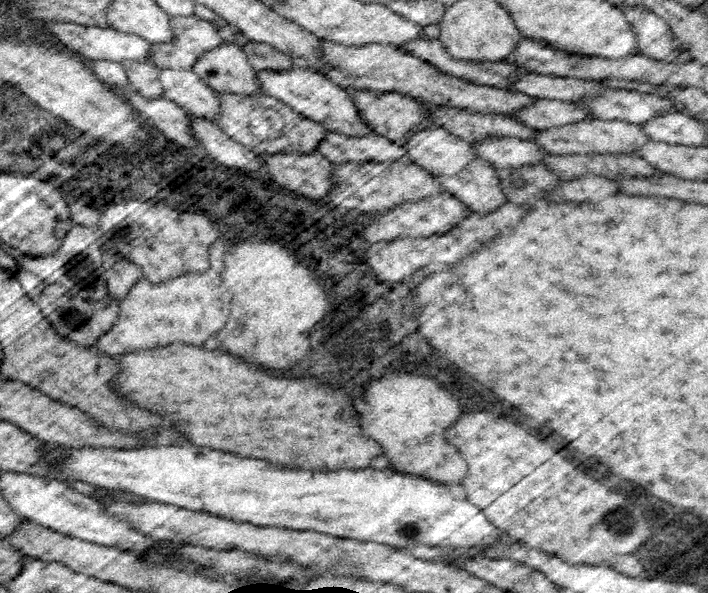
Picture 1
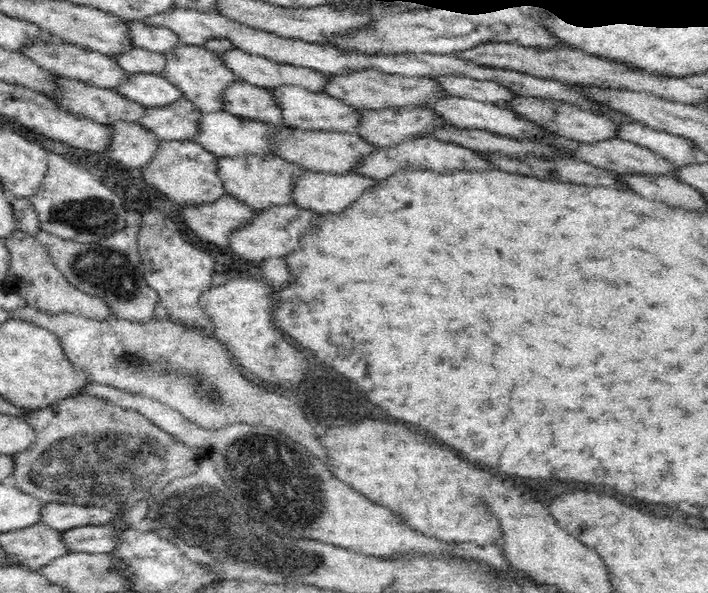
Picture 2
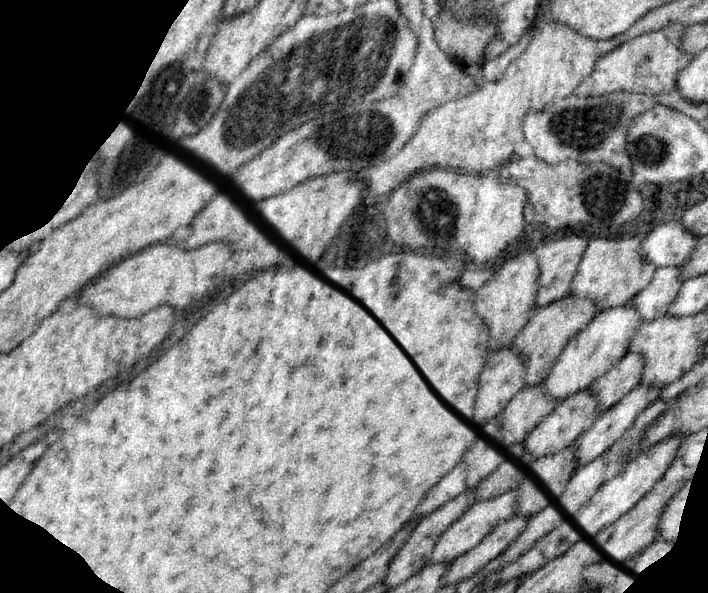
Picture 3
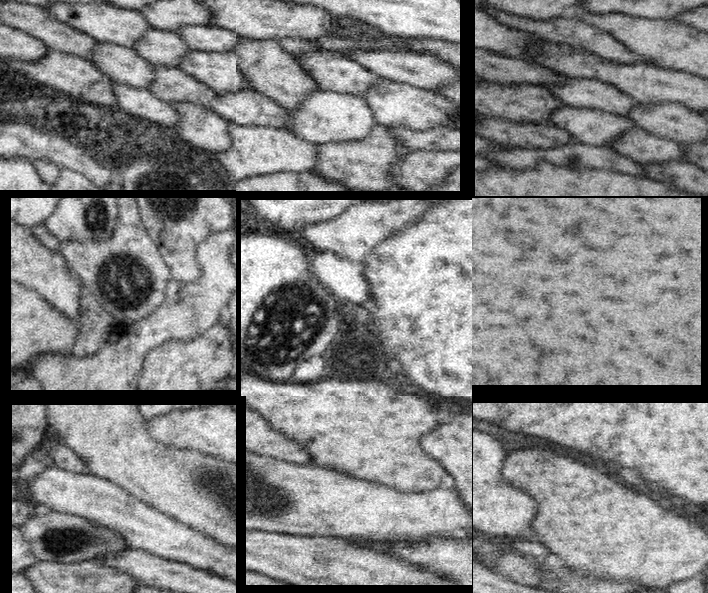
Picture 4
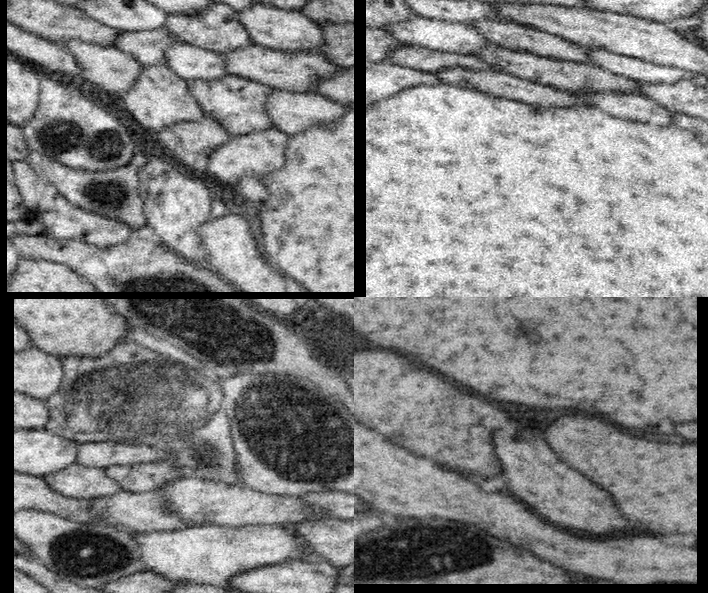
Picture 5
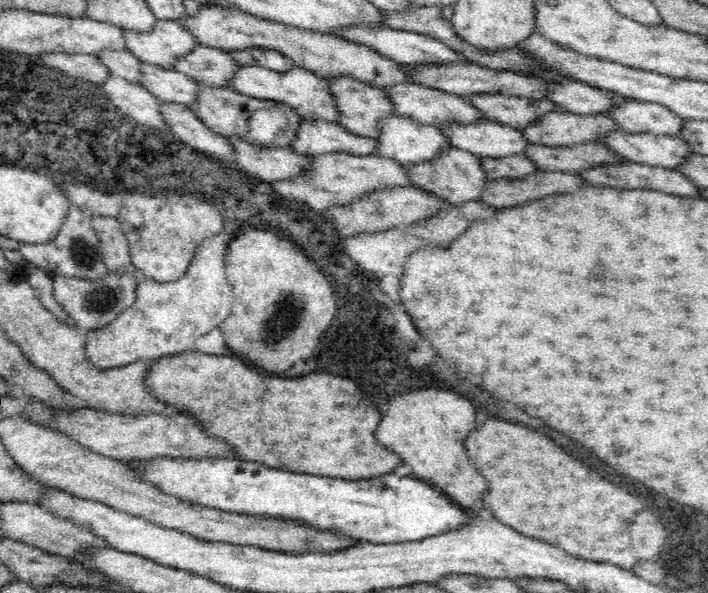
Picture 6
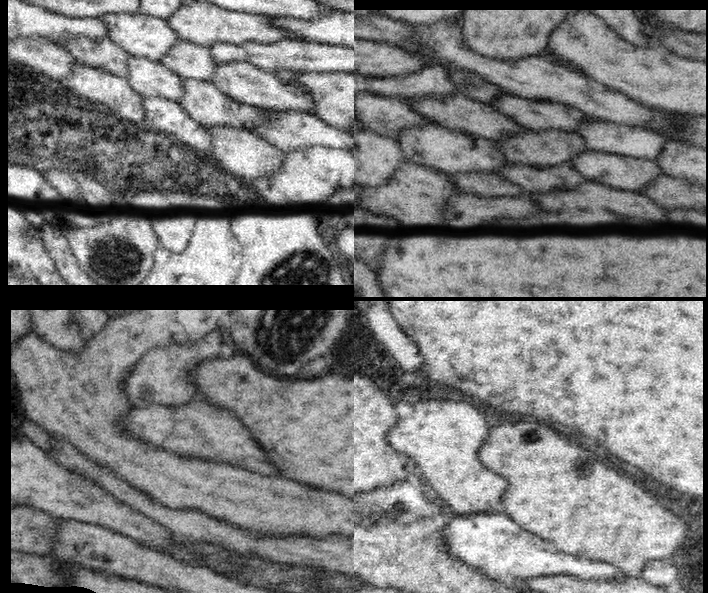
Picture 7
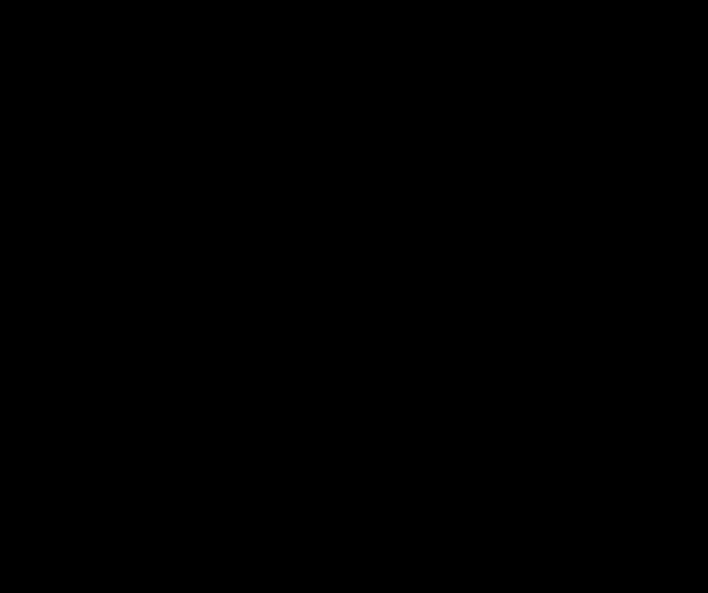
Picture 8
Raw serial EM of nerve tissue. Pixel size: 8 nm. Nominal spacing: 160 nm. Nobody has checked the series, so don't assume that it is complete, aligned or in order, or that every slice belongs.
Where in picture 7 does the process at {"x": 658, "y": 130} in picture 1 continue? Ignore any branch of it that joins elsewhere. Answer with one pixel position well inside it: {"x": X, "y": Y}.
{"x": 601, "y": 135}

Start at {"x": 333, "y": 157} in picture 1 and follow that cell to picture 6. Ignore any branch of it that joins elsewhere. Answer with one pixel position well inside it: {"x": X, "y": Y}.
{"x": 313, "y": 137}

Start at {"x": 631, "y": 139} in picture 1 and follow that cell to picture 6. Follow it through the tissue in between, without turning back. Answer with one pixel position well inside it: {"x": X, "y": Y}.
{"x": 555, "y": 128}

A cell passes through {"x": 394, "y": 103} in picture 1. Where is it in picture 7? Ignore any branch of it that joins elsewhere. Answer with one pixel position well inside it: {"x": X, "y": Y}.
{"x": 337, "y": 97}

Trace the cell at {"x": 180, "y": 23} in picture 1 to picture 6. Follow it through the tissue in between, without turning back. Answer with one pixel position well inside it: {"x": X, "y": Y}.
{"x": 162, "y": 46}

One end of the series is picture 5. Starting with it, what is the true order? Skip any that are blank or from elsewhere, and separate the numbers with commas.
5, 2, 3, 4, 7, 6, 1

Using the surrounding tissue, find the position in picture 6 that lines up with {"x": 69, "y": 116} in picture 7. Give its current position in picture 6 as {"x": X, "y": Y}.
{"x": 62, "y": 114}

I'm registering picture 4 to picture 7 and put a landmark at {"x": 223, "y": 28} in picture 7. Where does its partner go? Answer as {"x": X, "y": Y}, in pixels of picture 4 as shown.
{"x": 215, "y": 21}

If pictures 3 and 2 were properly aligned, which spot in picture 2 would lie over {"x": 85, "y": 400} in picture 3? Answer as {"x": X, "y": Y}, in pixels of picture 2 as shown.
{"x": 653, "y": 510}

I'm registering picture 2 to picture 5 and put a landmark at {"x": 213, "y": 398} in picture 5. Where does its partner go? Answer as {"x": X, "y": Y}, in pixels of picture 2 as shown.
{"x": 208, "y": 462}

